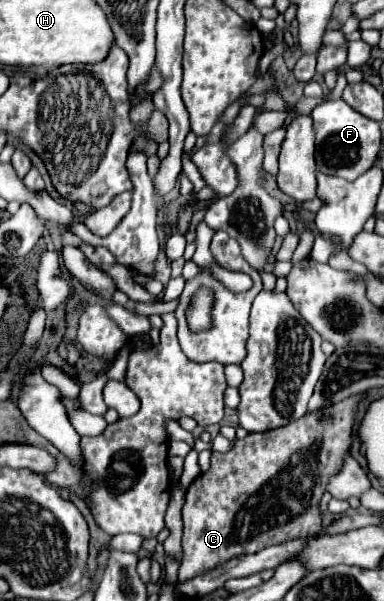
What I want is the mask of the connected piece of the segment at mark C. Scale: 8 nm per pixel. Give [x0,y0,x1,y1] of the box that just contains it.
[178,393,366,581]

